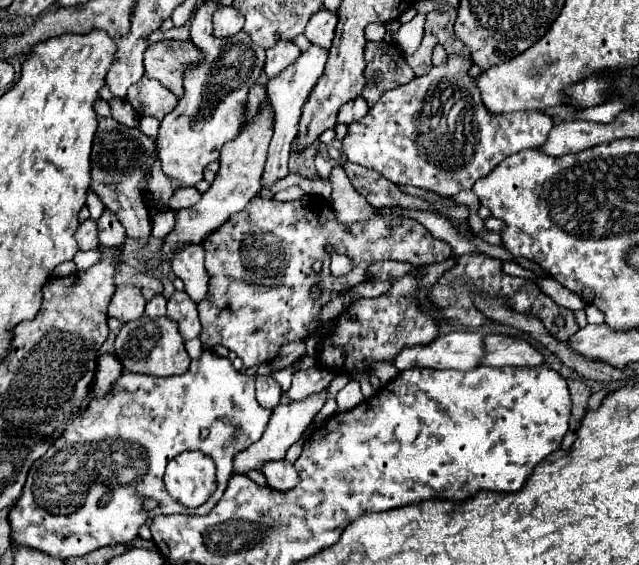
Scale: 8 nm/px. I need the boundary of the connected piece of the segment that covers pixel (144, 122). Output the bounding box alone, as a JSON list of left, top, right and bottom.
[138,118,158,138]

